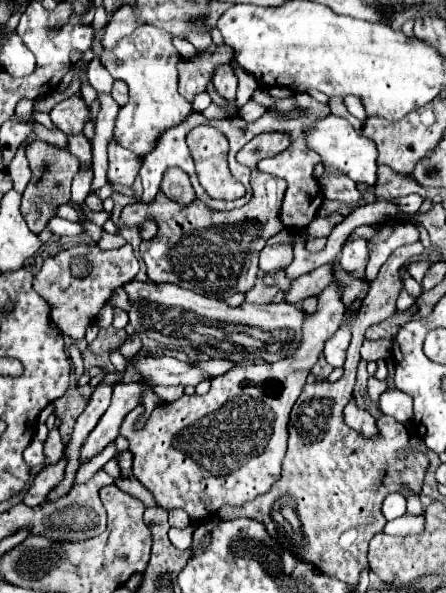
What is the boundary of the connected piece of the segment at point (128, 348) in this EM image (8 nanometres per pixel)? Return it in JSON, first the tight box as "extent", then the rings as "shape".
{"extent":[119,334,141,358],"shape":[[[129,334],[127,340],[125,340],[125,344],[123,344],[119,350],[123,352],[125,358],[135,356],[135,354],[141,350],[141,338],[139,338],[139,334]]]}

